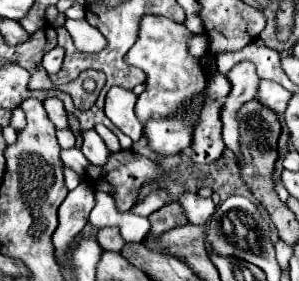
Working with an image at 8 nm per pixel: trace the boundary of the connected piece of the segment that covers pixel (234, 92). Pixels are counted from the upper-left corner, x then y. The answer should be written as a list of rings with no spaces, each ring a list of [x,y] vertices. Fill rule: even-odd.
[[[243,62],[243,64],[237,64],[227,74],[227,78],[231,82],[231,92],[225,98],[223,112],[221,112],[221,120],[223,120],[223,140],[225,140],[225,146],[235,154],[235,158],[239,162],[243,162],[241,142],[239,142],[239,118],[237,118],[237,112],[239,112],[239,108],[245,102],[253,100],[253,96],[257,92],[259,76],[255,76],[255,68],[251,68],[251,64]]]

